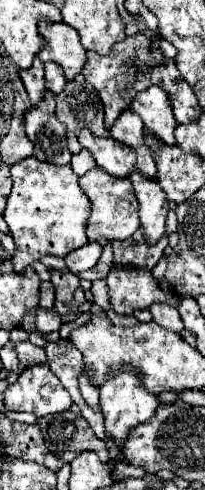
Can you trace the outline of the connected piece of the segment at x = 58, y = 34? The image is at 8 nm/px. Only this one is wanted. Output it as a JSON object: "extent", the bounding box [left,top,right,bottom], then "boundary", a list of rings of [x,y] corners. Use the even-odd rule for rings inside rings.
{"extent":[38,20,86,82],"boundary":[[[48,20],[40,22],[40,34],[46,40],[46,46],[38,52],[42,62],[56,62],[64,68],[66,80],[72,82],[84,68],[86,50],[80,44],[76,30],[64,22],[52,24]]]}

